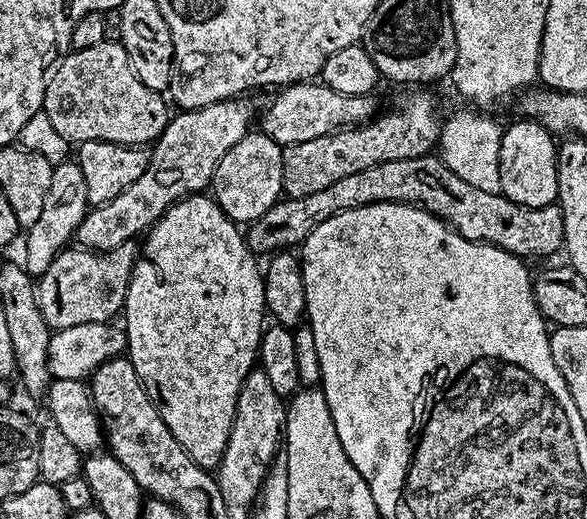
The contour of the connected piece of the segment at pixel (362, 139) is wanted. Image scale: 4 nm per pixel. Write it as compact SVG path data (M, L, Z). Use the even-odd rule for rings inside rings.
M425 94L415 95L402 110L380 118L360 128L331 134L328 138L316 138L298 146L284 147L282 191L291 198L311 196L311 192L319 192L335 184L335 180L351 176L351 172L359 172L387 160L411 160L411 156L428 154L438 145L443 122L440 117L437 119L436 104Z

